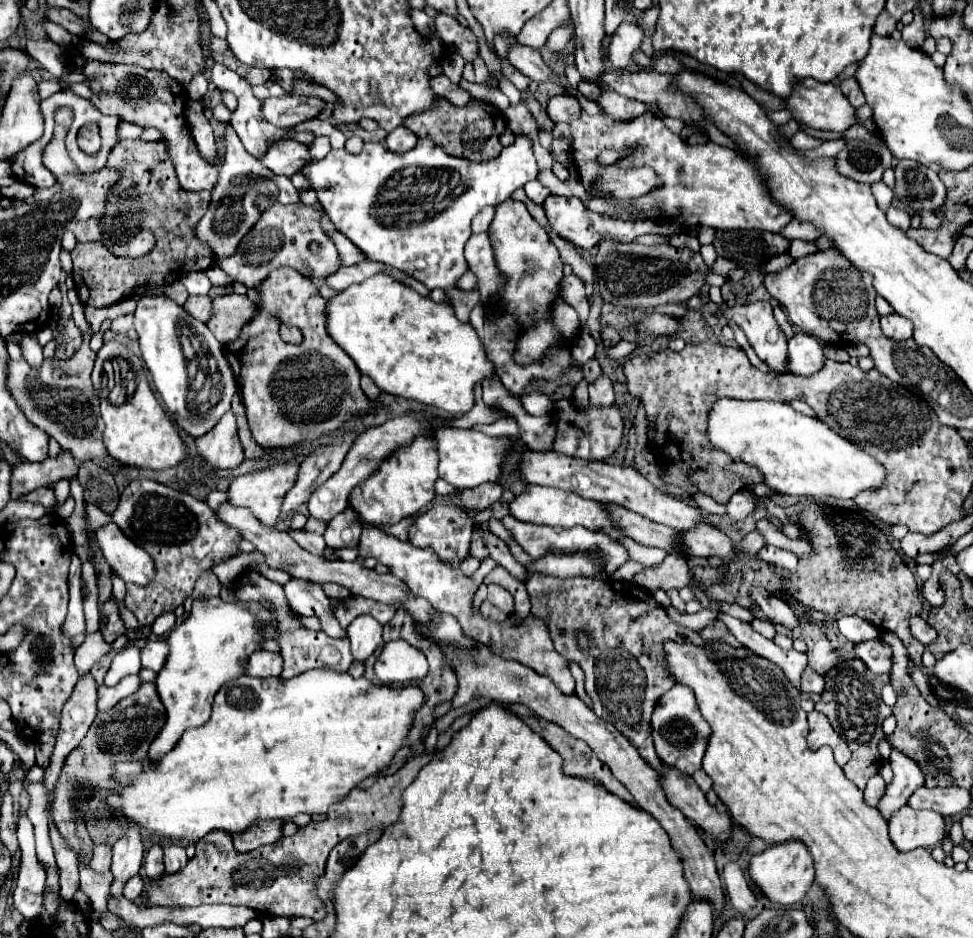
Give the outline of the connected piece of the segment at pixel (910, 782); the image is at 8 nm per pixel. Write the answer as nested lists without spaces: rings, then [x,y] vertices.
[[[892,750],[890,764],[894,770],[894,778],[886,786],[886,792],[878,802],[878,810],[882,812],[884,820],[890,820],[890,816],[896,812],[896,808],[906,806],[914,788],[920,788],[924,784],[924,776],[922,776],[918,764],[914,760],[910,760],[908,756],[898,754],[898,750]]]

